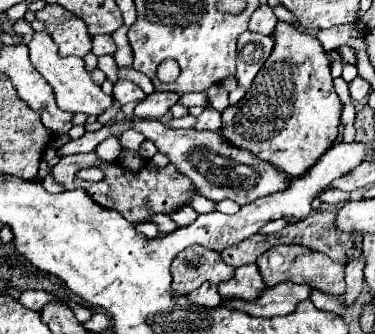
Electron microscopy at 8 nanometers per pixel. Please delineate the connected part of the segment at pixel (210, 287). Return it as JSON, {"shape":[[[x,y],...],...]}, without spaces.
{"shape":[[[202,284],[200,288],[196,288],[192,294],[188,294],[188,298],[194,302],[194,304],[200,304],[200,306],[206,306],[206,308],[216,308],[220,306],[222,298],[218,294],[218,286],[216,284]]]}

